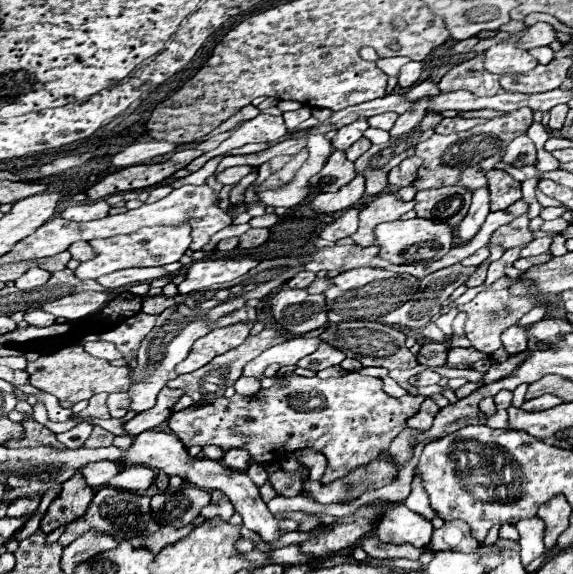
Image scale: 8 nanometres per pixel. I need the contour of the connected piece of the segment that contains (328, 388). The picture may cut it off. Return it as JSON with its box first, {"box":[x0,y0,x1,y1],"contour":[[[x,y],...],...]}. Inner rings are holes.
{"box":[168,372,424,484],"contour":[[[286,372],[277,376],[271,388],[261,389],[254,396],[222,396],[208,406],[192,406],[182,412],[172,412],[168,426],[184,446],[216,444],[224,450],[244,448],[258,464],[270,464],[272,458],[282,458],[296,450],[312,448],[322,452],[328,460],[328,468],[322,476],[322,482],[328,484],[344,478],[354,468],[376,460],[380,452],[390,446],[392,438],[406,428],[406,420],[418,412],[422,402],[424,398],[412,394],[392,398],[382,390],[380,378],[370,378],[364,374],[346,374],[340,378],[320,380]],[[284,379],[288,385],[281,387]],[[296,394],[301,395],[300,400],[295,400]]]}

